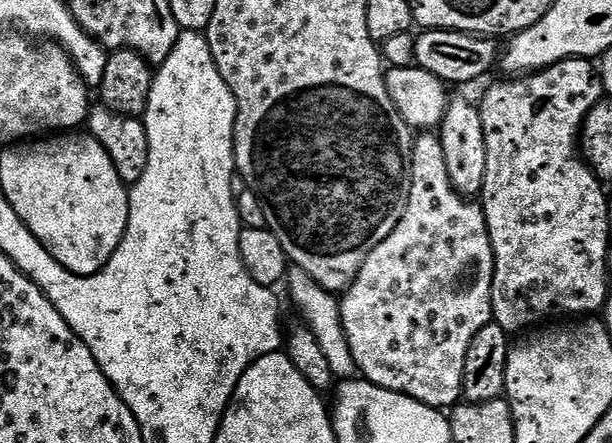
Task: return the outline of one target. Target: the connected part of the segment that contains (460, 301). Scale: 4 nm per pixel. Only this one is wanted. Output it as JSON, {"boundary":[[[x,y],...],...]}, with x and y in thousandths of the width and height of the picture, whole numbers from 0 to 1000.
{"boundary":[[[691,296],[676,312],[668,348],[668,415],[665,420],[665,465],[662,485],[655,485],[655,503],[636,521],[629,549],[616,549],[609,567],[590,594],[587,616],[577,639],[559,664],[554,682],[557,729],[564,738],[564,765],[570,774],[570,792],[580,813],[580,831],[598,858],[608,860],[616,874],[649,883],[663,896],[681,901],[701,919],[719,928],[742,916],[757,894],[757,840],[760,837],[760,801],[766,801],[766,774],[773,774],[773,756],[786,747],[786,738],[804,731],[802,650],[809,619],[809,578],[806,549],[799,540],[799,512],[789,483],[788,460],[752,442],[734,404],[734,386],[727,377],[727,341],[721,332],[716,307],[704,296]]]}

